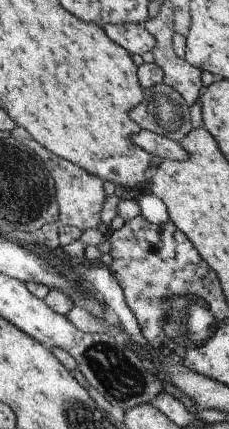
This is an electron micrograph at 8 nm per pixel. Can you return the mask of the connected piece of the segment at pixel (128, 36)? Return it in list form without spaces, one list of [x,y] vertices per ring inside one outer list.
[[[109,23],[103,29],[113,42],[128,50],[131,55],[152,51],[156,43],[155,37],[141,23]]]

